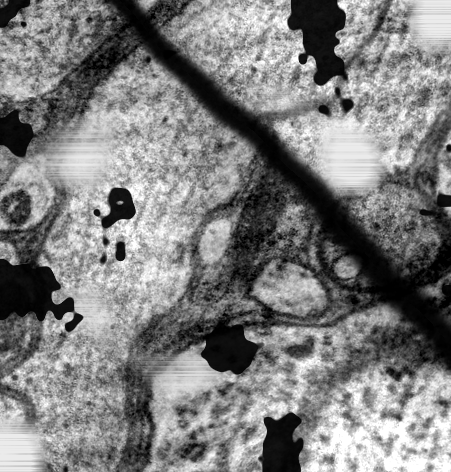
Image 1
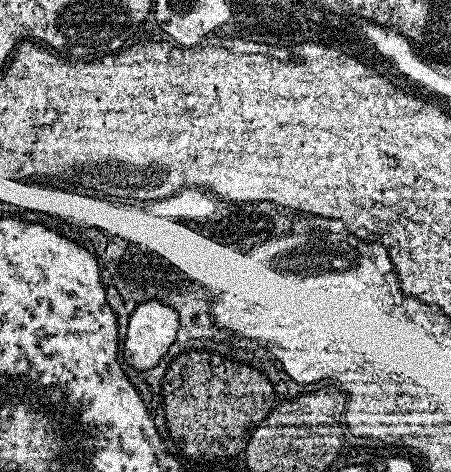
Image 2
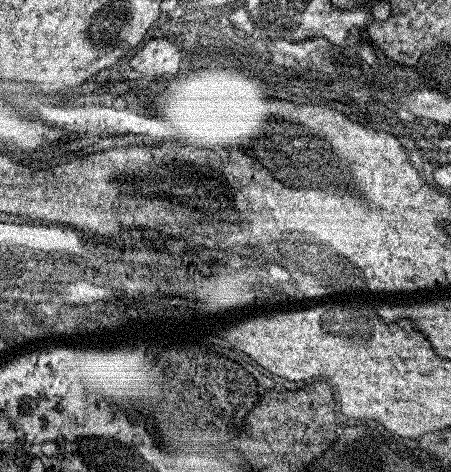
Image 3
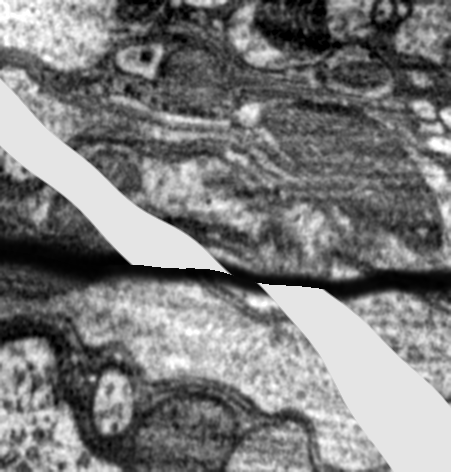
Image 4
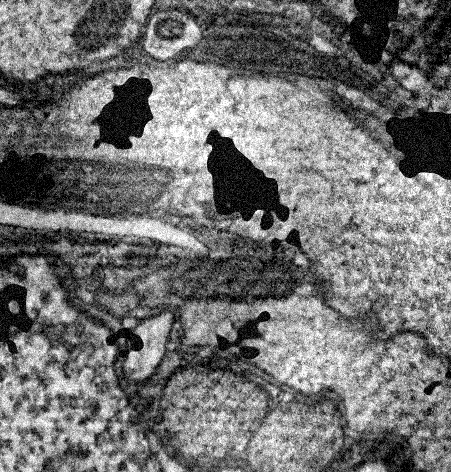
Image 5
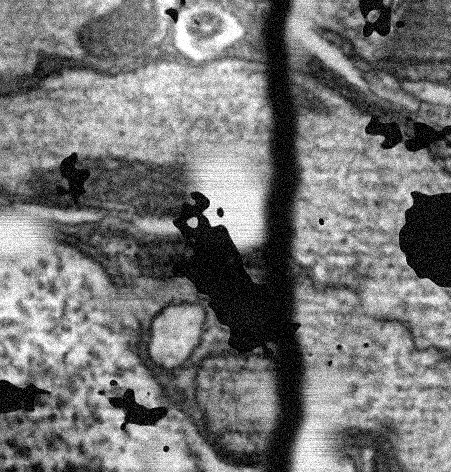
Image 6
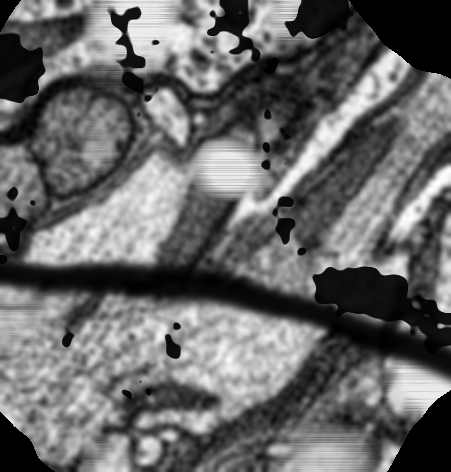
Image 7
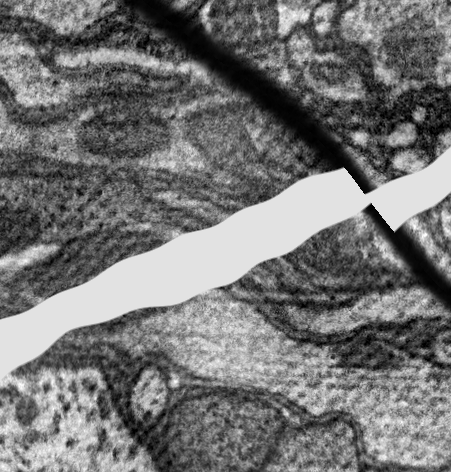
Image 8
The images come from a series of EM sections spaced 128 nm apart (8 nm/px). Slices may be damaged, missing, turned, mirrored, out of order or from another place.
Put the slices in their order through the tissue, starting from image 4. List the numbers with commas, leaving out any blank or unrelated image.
4, 8, 3, 7, 5, 6, 2, 1

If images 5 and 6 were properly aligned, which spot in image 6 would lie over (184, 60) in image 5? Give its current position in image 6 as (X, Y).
(214, 62)

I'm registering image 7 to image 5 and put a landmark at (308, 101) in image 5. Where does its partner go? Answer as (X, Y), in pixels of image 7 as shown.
(292, 354)

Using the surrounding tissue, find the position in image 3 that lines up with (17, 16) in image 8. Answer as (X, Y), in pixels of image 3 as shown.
(9, 73)

